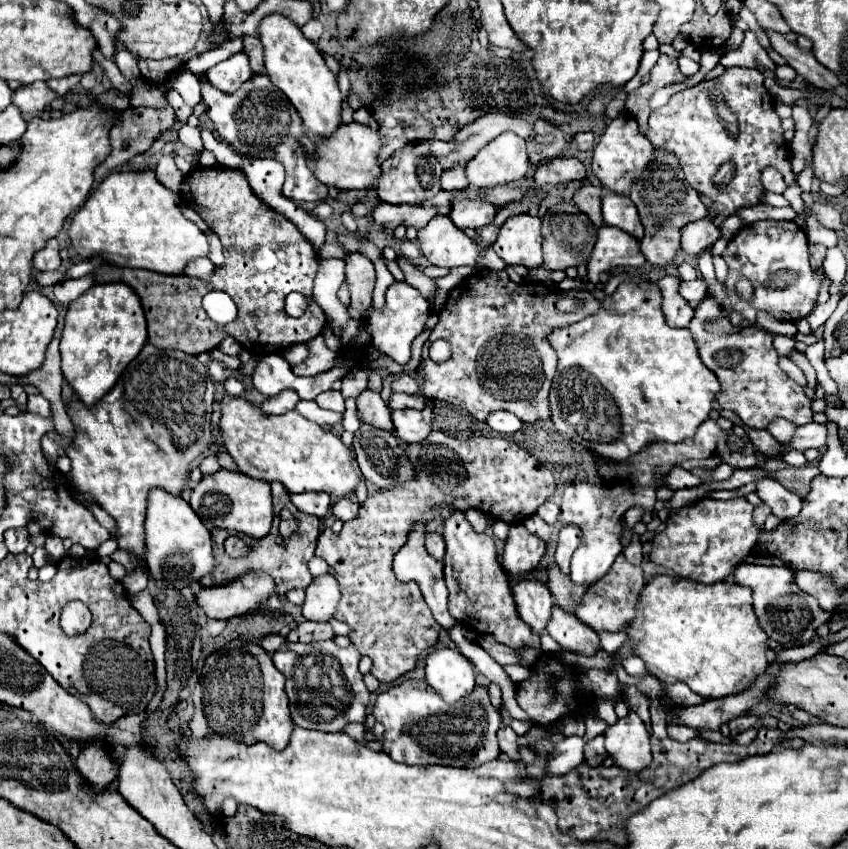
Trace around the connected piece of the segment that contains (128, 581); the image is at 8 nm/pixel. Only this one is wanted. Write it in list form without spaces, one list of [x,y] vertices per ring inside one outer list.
[[[137,568],[135,572],[127,574],[123,580],[123,586],[127,588],[129,594],[137,594],[137,592],[143,592],[147,588],[147,582],[149,582],[149,576],[145,574],[143,568]]]

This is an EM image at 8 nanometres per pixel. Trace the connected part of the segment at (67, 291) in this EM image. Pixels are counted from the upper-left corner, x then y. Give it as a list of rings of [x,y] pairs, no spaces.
[[[83,276],[83,278],[77,278],[77,280],[67,280],[67,282],[61,282],[61,284],[55,284],[53,286],[53,294],[55,298],[61,302],[61,304],[69,304],[71,300],[79,298],[89,286],[93,286],[97,280],[95,276]]]

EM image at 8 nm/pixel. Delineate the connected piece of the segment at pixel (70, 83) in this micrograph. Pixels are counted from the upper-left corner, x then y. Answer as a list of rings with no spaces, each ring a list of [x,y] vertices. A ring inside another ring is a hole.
[[[65,76],[65,78],[57,78],[57,80],[49,80],[47,84],[53,92],[57,92],[59,96],[65,96],[79,82],[81,82],[81,76]]]

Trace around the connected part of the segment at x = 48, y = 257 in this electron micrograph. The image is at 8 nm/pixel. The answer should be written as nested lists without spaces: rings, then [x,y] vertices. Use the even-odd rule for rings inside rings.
[[[55,238],[49,240],[47,246],[33,256],[33,266],[35,266],[37,272],[57,270],[59,264],[61,264],[61,258],[59,258],[59,246],[57,246],[57,240]]]

